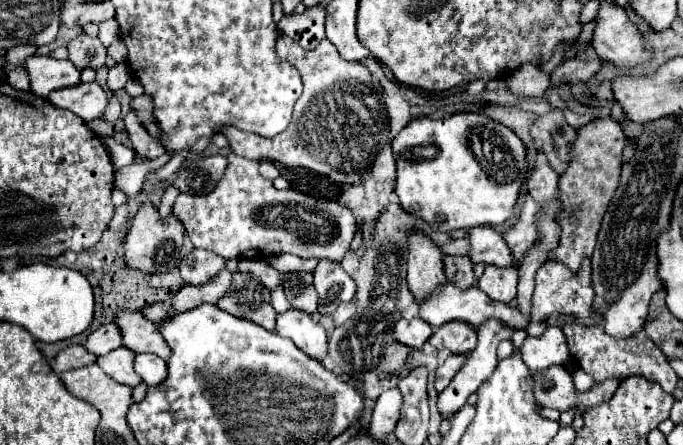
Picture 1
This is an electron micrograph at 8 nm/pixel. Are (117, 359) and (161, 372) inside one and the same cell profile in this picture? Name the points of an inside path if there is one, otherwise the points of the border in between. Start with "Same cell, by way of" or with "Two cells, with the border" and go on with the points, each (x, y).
Two cells, with the border (137, 353), (133, 367), (134, 370), (137, 372), (137, 375), (140, 375), (140, 378), (143, 381)

